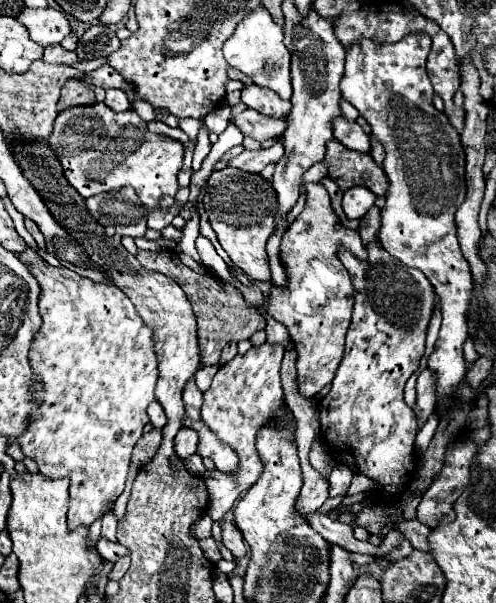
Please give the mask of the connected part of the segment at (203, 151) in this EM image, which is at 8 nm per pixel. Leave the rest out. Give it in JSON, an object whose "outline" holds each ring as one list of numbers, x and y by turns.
{"outline":[[202,126,201,130,199,131,197,142,195,143,195,149,192,159,193,171,199,170,202,161,210,152,212,144,209,141,208,134,209,134,208,129,205,126]]}

